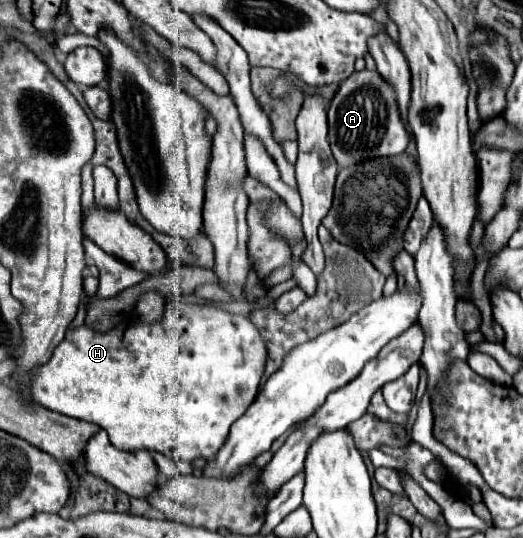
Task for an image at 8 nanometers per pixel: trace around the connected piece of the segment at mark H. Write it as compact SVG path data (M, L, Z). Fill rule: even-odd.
M174 301L174 303L166 305L166 313L164 313L160 323L144 325L144 323L122 321L120 325L116 325L108 333L94 333L88 327L78 327L74 331L68 331L64 341L54 349L50 361L44 365L36 365L32 371L28 371L26 391L36 403L40 403L46 409L52 409L52 411L58 411L62 415L70 415L74 419L84 419L84 421L100 425L102 429L108 431L110 441L118 449L128 449L128 451L130 449L154 449L154 451L160 451L172 459L184 459L184 461L194 461L196 457L210 459L210 455L214 455L214 451L218 451L218 447L226 441L230 425L236 419L240 419L244 415L244 411L250 407L250 403L254 401L254 397L258 393L260 377L264 373L264 361L266 361L266 345L264 345L258 329L252 325L252 321L248 317L232 315L232 313L226 313L226 311L220 311L214 307L206 307L206 305L196 305L196 303L190 305L190 303Z

